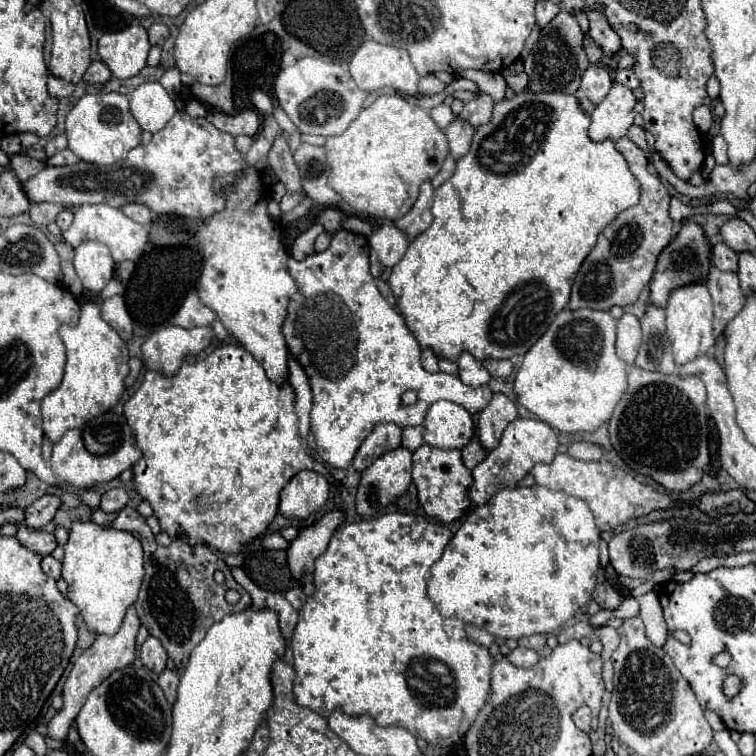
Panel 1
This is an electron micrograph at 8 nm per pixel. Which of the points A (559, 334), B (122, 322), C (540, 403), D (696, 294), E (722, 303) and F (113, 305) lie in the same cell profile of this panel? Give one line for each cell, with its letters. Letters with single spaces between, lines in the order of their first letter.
A C
B F
D
E

